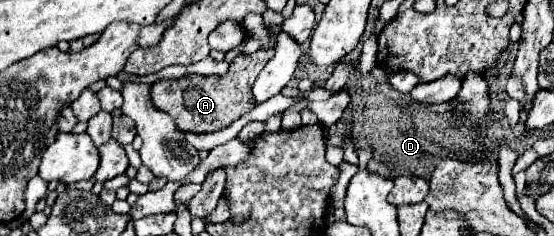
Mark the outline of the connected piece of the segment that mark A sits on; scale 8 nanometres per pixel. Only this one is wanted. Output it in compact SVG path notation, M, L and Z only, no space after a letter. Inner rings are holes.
M262 51L247 55L241 53L231 63L228 73L224 77L200 77L200 75L186 75L182 79L166 79L156 81L150 89L150 97L154 107L162 109L170 117L174 117L176 127L180 131L190 133L212 133L232 125L238 117L250 113L256 103L252 95L252 85L263 67L268 63L274 51Z

